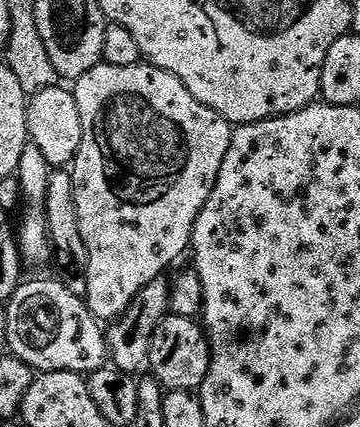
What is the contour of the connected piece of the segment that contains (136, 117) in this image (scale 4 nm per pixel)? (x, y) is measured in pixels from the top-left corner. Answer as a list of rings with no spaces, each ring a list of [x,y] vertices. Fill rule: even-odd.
[[[100,64],[89,72],[85,72],[85,76],[78,78],[74,83],[73,93],[77,100],[77,112],[81,112],[81,128],[83,129],[81,148],[73,163],[71,179],[75,189],[77,220],[81,224],[81,236],[85,239],[85,248],[89,252],[85,301],[94,318],[98,318],[100,323],[110,324],[126,312],[129,304],[133,304],[137,292],[141,292],[145,288],[145,284],[164,277],[168,273],[166,270],[183,253],[188,253],[197,218],[201,216],[201,210],[205,208],[205,204],[217,184],[217,176],[221,172],[225,152],[229,152],[233,126],[232,123],[226,122],[220,114],[213,112],[208,106],[196,100],[189,92],[189,88],[185,88],[185,84],[181,84],[181,80],[177,80],[177,76],[164,70],[158,70],[156,66],[150,64],[140,64],[129,68]]]

